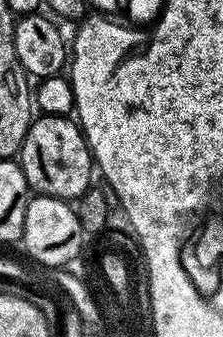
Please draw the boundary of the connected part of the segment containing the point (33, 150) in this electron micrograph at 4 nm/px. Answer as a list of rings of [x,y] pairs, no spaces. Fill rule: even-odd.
[[[39,114],[24,137],[20,152],[22,172],[31,192],[57,199],[76,201],[92,185],[92,156],[82,128],[73,118],[64,115]]]

